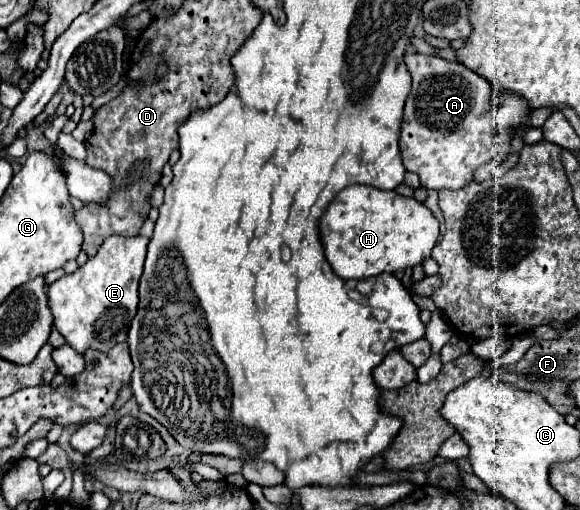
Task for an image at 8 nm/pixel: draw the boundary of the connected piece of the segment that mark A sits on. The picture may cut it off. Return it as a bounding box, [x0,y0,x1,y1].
[398,54,530,190]

